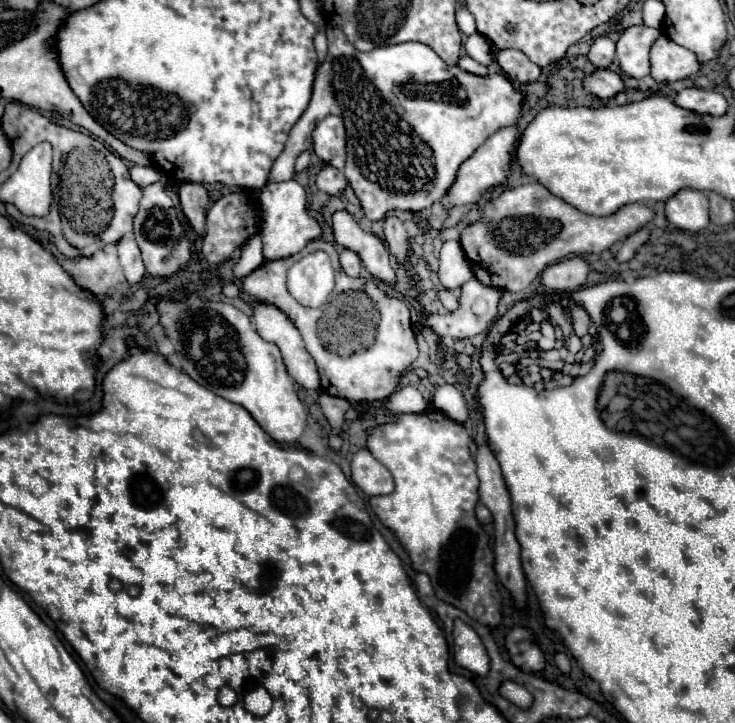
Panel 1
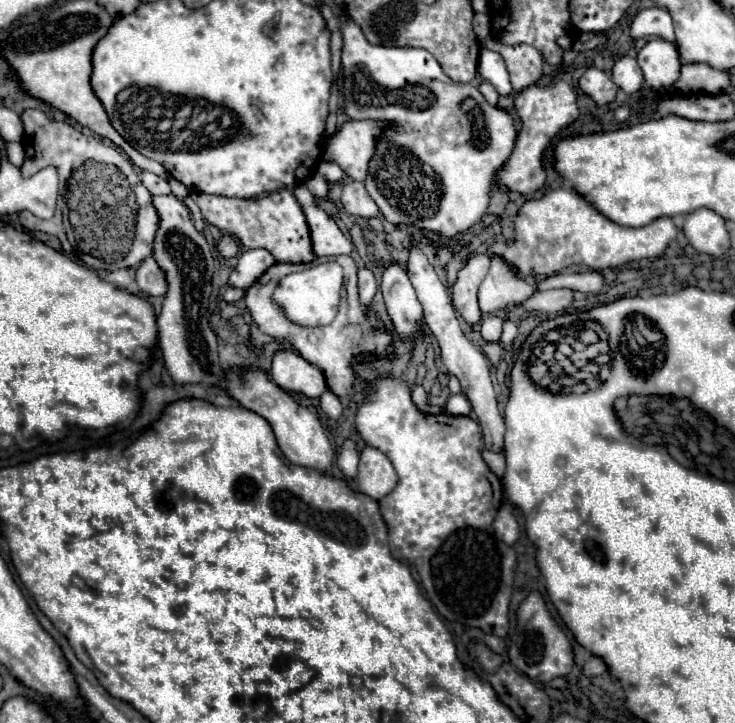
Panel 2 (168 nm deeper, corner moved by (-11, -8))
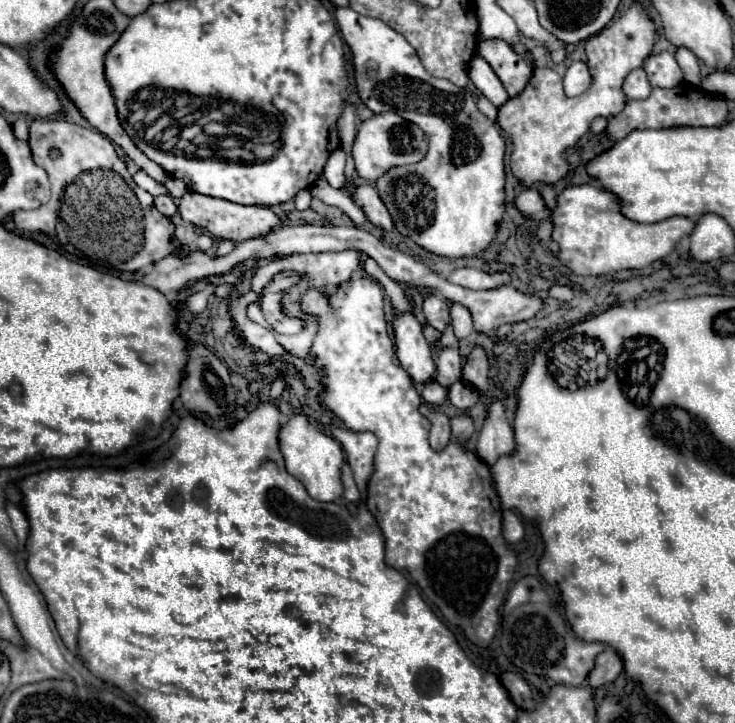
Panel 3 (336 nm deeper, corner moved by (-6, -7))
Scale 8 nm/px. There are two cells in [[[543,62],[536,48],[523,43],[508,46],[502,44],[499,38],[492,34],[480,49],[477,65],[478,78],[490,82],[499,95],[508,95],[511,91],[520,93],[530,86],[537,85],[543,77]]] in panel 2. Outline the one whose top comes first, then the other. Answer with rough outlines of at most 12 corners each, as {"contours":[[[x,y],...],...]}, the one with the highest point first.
{"contours":[[[492,34],[482,45],[504,58],[513,91],[543,77],[536,48],[502,44]],[[481,47],[478,78],[499,95],[512,89],[502,55]]]}

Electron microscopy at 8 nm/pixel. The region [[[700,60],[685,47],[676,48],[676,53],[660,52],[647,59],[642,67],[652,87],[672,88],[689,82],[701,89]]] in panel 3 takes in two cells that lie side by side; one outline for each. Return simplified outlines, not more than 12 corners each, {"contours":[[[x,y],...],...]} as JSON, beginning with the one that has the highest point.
{"contours":[[[685,47],[676,48],[675,59],[684,82],[701,89],[700,60]],[[673,51],[651,55],[642,68],[652,87],[684,82]]]}

